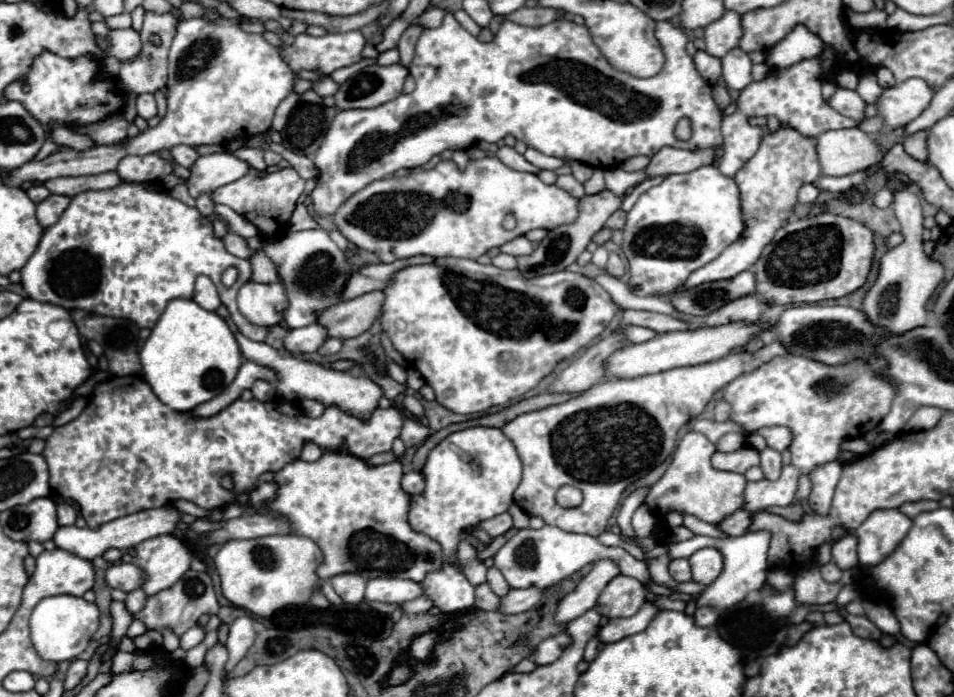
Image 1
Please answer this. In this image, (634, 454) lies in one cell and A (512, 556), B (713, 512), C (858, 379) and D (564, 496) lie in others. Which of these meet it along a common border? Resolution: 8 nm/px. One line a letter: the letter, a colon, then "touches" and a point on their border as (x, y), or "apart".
A: touches (570, 531)
B: touches (675, 445)
C: touches (753, 369)
D: touches (574, 505)

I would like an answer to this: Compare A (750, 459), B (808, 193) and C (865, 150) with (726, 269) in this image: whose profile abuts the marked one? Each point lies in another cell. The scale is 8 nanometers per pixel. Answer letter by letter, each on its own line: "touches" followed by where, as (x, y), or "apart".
A: apart
B: touches (800, 187)
C: touches (816, 156)

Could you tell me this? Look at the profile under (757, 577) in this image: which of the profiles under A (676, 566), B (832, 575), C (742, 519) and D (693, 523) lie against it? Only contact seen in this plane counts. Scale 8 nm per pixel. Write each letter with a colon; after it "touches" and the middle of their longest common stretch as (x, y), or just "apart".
A: touches (680, 557)
B: apart
C: touches (739, 535)
D: touches (711, 536)

